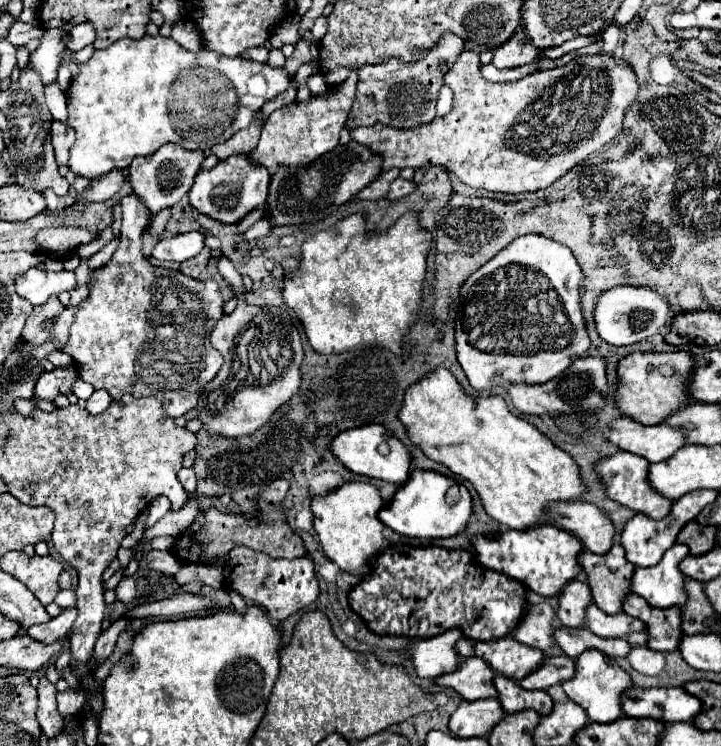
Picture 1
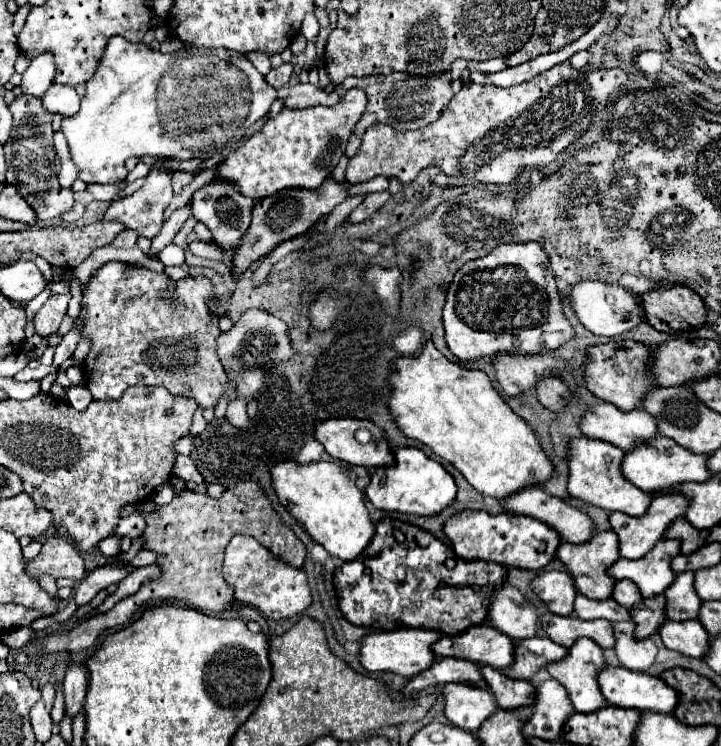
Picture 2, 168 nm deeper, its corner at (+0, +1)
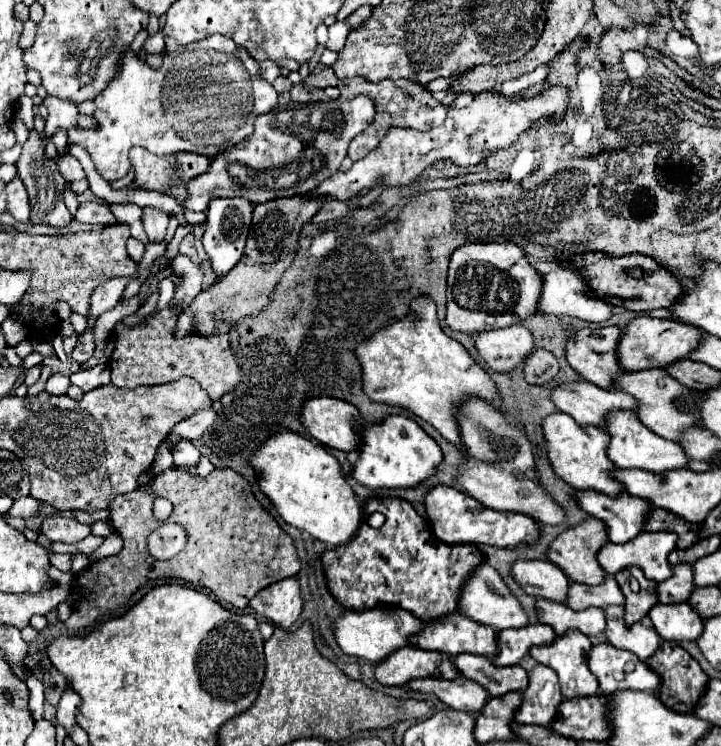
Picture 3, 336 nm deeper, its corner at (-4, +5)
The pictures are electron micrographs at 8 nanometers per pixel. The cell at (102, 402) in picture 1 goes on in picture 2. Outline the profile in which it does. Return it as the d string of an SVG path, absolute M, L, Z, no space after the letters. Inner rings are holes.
M83 385L81 387L69 387L67 389L67 403L71 407L75 407L77 411L87 409L91 405L91 401L93 401L93 397L91 397L89 389L85 389Z

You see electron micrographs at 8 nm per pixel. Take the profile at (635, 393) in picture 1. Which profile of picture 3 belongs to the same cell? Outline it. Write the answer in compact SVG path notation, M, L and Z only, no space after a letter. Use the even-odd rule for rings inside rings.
M619 327L579 329L567 339L565 353L569 365L589 383L597 387L615 387L613 377L623 371L617 361Z

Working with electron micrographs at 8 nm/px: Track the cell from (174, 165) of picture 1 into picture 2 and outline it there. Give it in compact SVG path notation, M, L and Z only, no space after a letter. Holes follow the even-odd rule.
M157 161L151 165L151 171L149 175L145 177L145 183L141 189L137 189L133 195L127 195L123 199L117 199L117 201L111 201L105 209L105 221L119 221L123 223L125 227L137 231L137 235L141 237L147 237L147 239L153 239L159 231L161 231L161 225L165 221L163 213L165 209L169 207L171 199L173 199L173 189L171 189L171 175L175 173L175 169L169 165L169 161Z

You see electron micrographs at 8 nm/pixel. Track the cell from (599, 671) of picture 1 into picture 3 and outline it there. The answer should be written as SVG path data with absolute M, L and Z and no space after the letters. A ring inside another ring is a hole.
M569 629L565 635L555 637L553 643L549 645L535 645L529 649L529 655L537 661L543 663L547 667L551 667L557 675L559 675L559 685L561 685L561 693L563 697L587 697L587 695L597 695L599 691L599 681L597 677L593 677L593 673L587 667L587 653L591 649L591 641L587 635L583 635L577 629Z

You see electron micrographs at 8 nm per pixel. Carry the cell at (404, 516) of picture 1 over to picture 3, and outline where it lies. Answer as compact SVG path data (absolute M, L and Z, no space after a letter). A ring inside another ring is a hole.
M387 415L381 423L367 425L361 431L361 445L357 447L359 459L351 467L351 475L371 489L375 487L415 487L435 473L435 465L443 455L439 445L409 417Z

